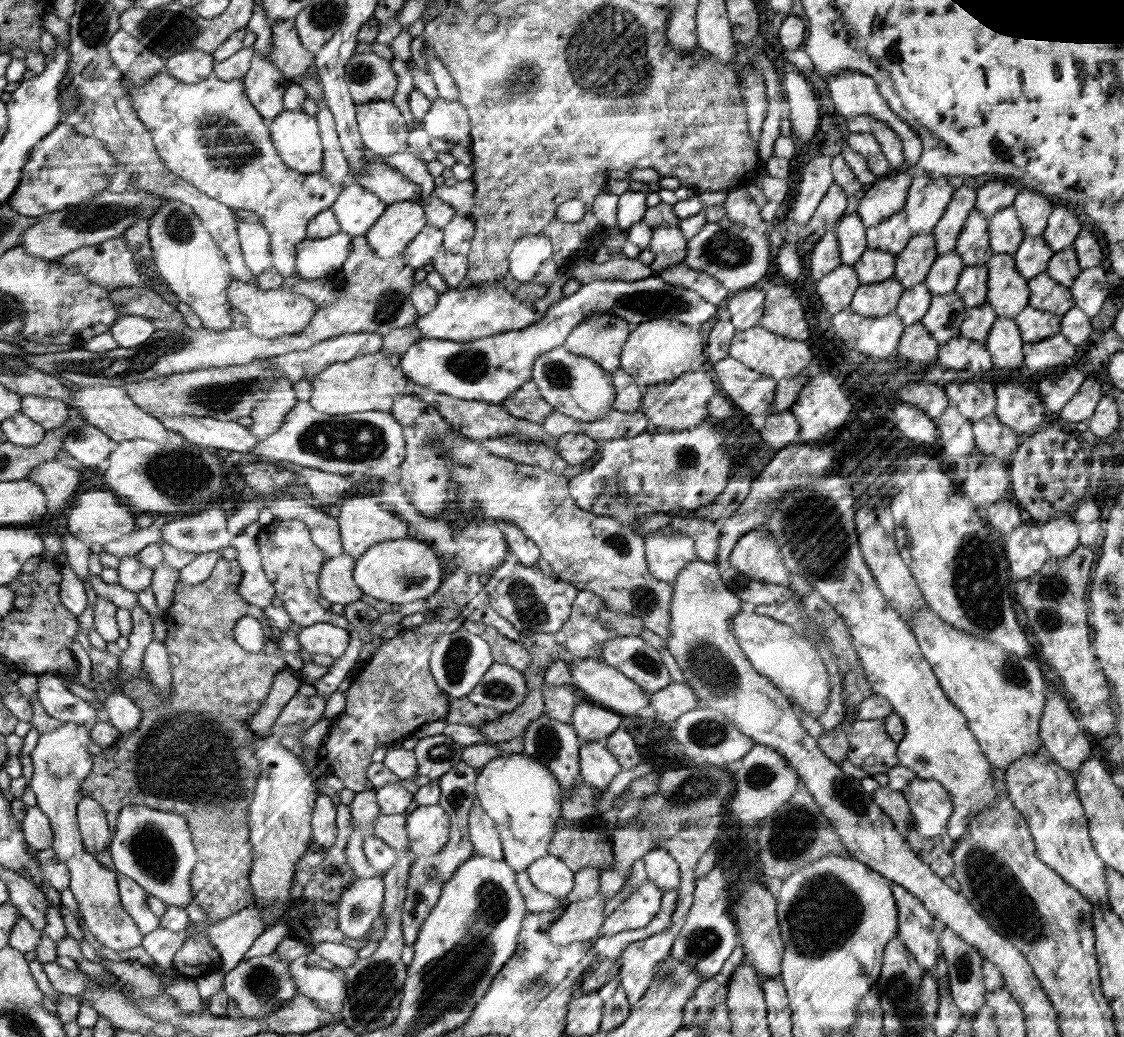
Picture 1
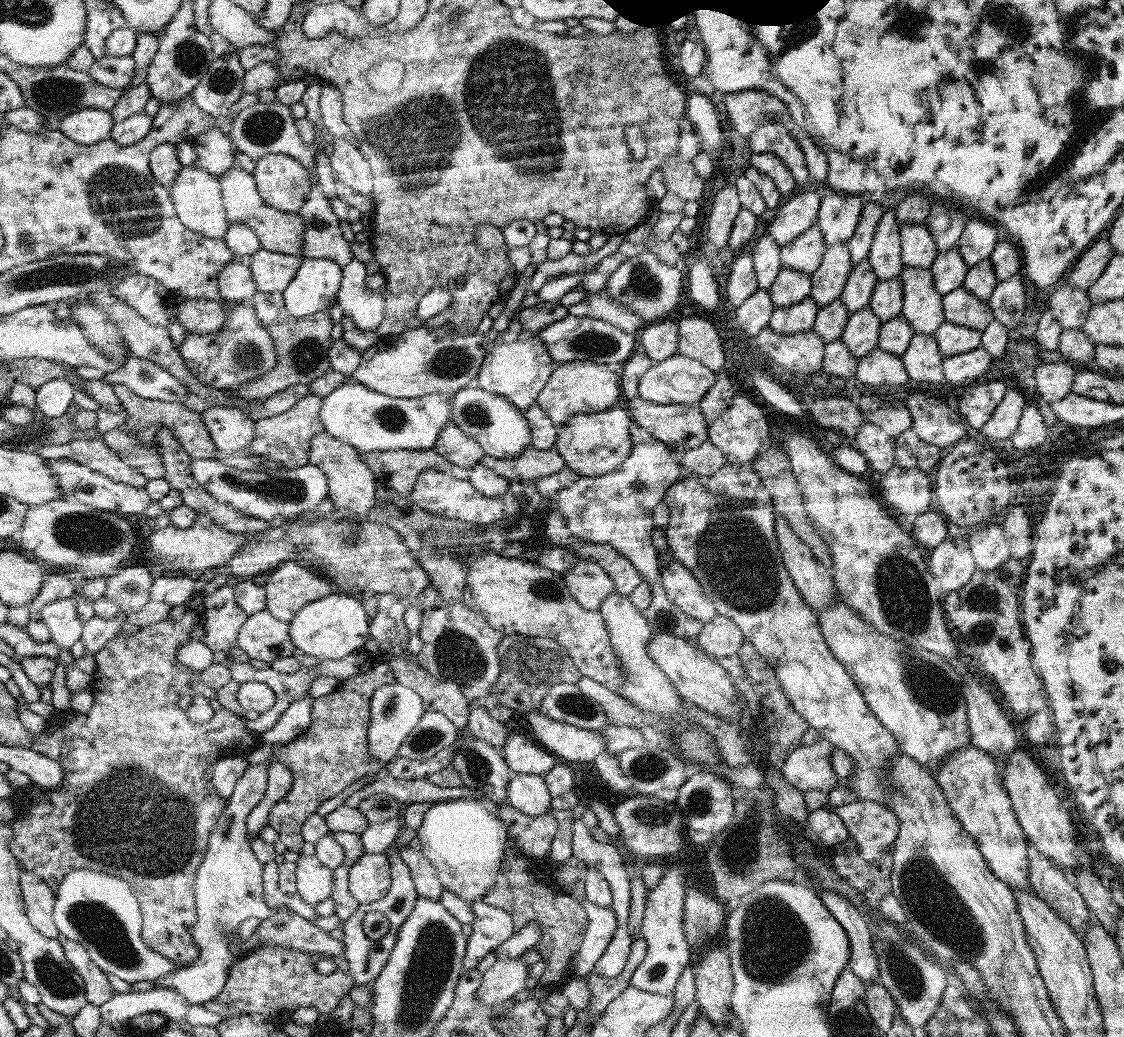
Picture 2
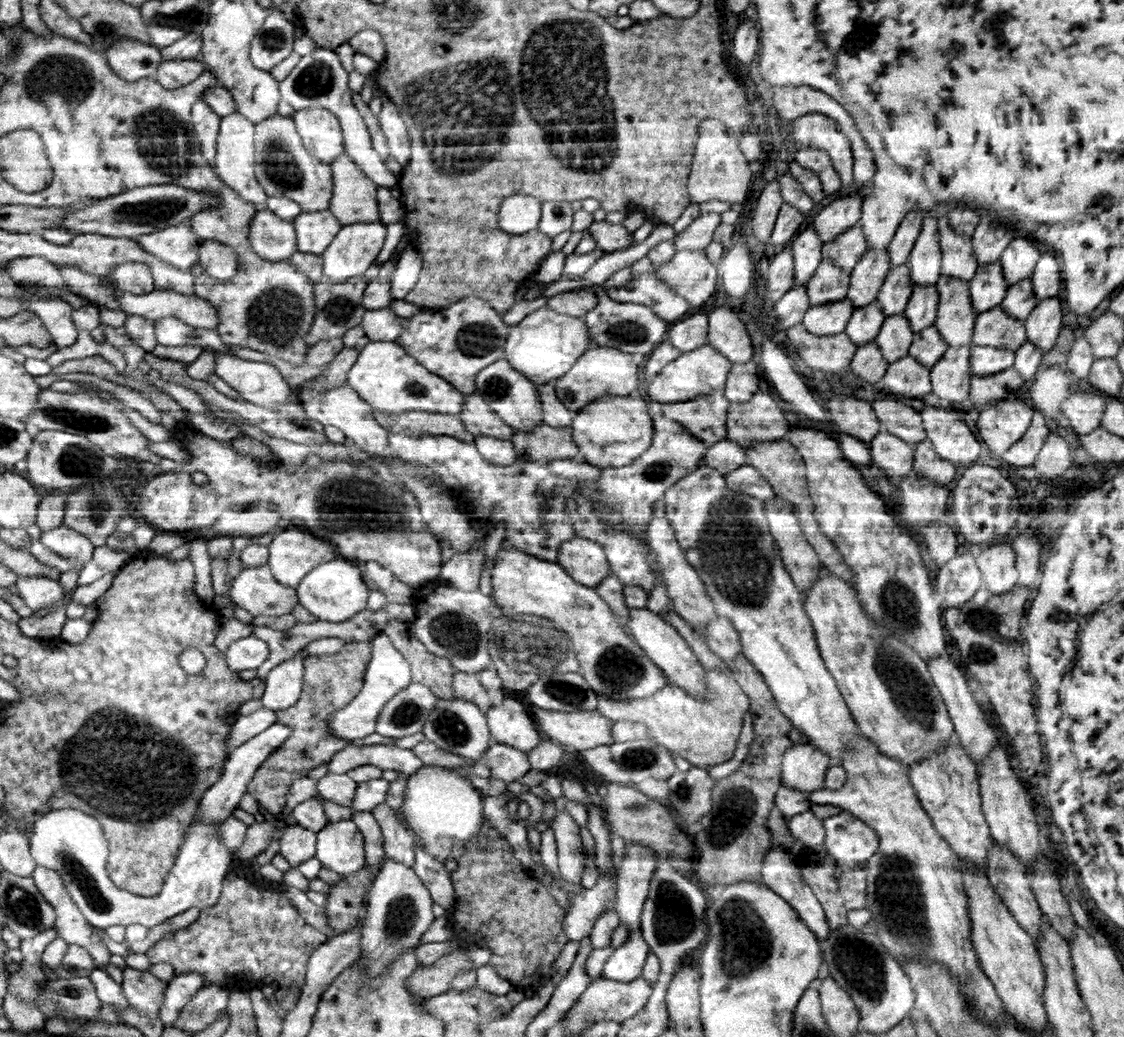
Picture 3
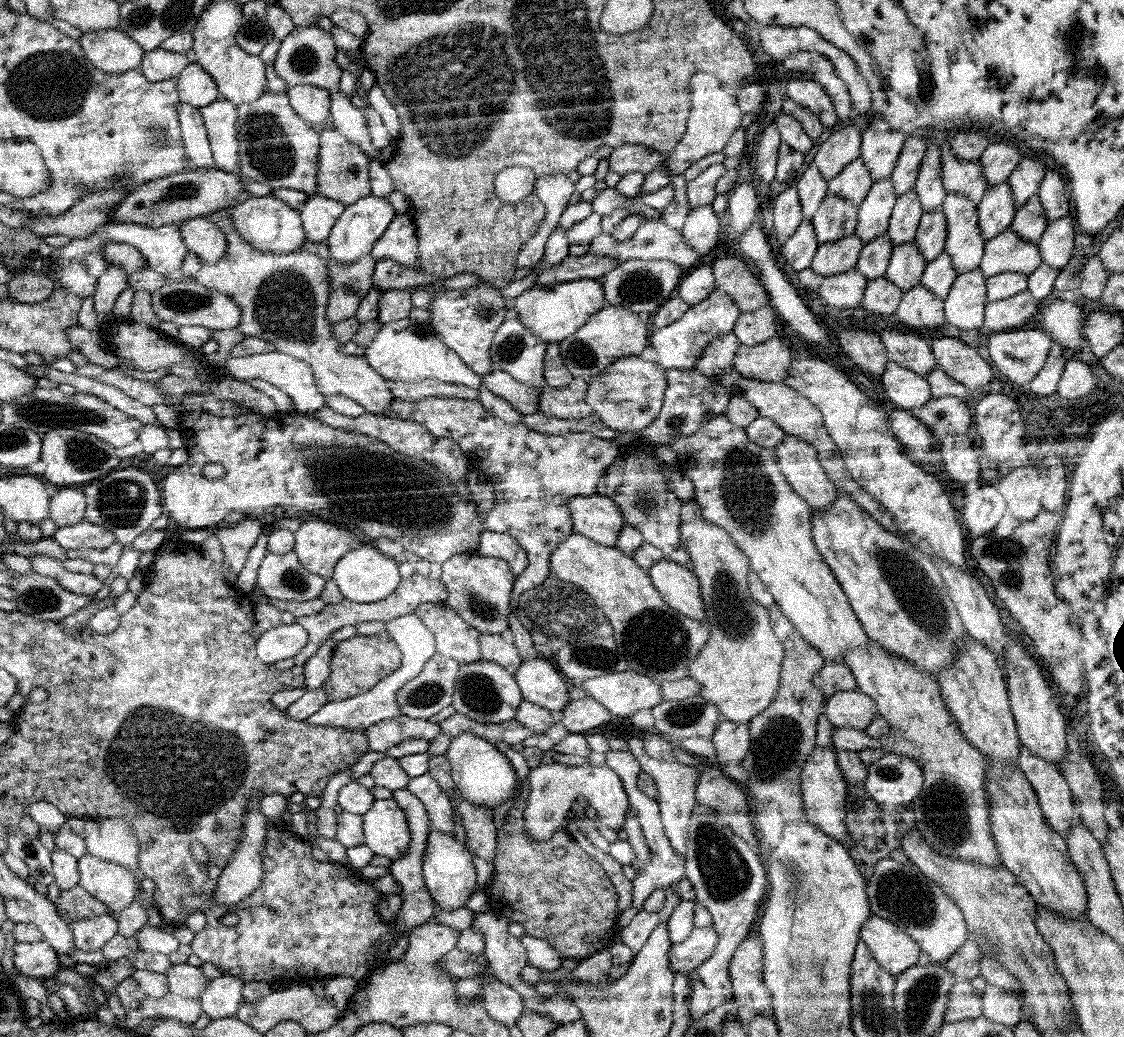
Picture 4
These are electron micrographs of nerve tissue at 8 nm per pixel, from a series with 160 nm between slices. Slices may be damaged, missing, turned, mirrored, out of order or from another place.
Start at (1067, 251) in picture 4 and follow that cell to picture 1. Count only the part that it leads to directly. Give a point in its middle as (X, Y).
(1089, 291)

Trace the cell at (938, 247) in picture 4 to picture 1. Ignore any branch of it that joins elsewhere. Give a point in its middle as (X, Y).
(972, 285)

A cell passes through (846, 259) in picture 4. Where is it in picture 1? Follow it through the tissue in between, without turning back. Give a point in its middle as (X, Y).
(870, 300)

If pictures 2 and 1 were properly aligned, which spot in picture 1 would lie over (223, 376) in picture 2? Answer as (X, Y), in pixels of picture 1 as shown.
(306, 316)

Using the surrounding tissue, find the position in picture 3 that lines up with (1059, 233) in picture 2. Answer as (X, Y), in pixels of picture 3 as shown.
(1096, 270)

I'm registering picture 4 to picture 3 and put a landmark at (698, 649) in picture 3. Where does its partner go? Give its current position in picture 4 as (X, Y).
(729, 604)

